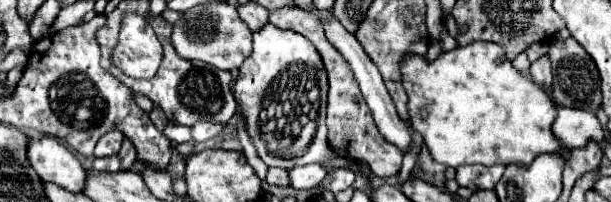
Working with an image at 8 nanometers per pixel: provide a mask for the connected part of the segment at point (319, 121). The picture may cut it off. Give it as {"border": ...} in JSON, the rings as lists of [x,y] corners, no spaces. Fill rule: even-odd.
{"border":[[[266,23],[254,33],[254,51],[242,63],[234,97],[246,115],[248,133],[268,167],[296,167],[326,161],[328,77],[318,49],[300,33]]]}

